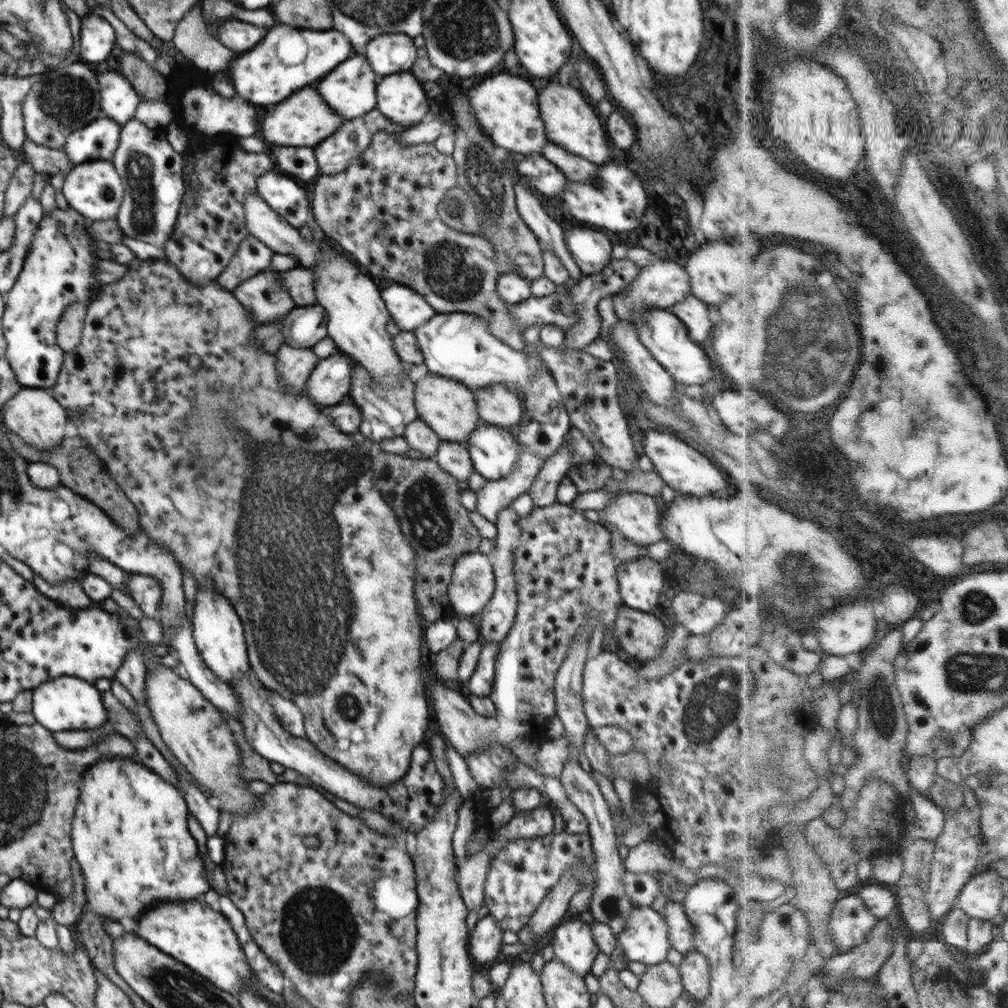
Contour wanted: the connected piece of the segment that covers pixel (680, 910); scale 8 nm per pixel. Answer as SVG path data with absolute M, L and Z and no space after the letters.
M670 901L662 913L668 925L671 946L684 954L694 951L694 925L688 920L683 905Z

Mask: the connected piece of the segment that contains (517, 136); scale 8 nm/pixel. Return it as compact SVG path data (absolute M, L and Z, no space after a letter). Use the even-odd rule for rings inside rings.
M491 74L472 84L466 95L483 134L496 146L502 146L513 157L541 155L543 146L550 140L539 113L538 88L512 74Z

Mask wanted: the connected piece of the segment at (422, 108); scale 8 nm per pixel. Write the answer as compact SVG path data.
M410 70L379 78L375 89L377 94L377 109L393 123L405 126L405 128L417 125L430 109L434 109L430 108L432 102L426 96L426 93L424 93L422 82Z

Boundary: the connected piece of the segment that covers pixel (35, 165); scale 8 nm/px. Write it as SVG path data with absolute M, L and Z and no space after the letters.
M28 139L23 142L20 154L23 162L30 163L35 172L49 176L57 173L67 175L73 167L63 149L40 146Z

